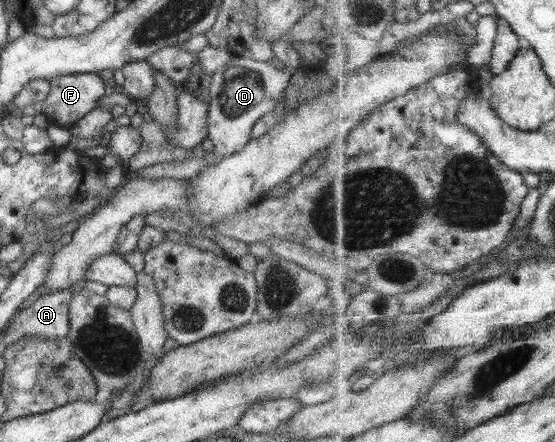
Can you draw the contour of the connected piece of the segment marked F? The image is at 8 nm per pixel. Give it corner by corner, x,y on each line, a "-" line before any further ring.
77,73
71,75
59,75
48,80
50,90
37,108
43,112
49,124
59,127
69,127
94,108
95,103
104,94
104,81
98,73

